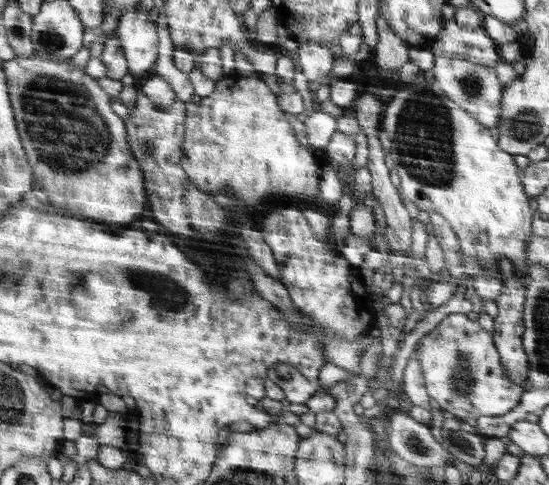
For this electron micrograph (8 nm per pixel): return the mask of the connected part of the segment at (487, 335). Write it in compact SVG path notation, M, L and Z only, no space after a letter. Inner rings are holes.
M451 314L443 318L441 322L426 334L414 348L417 360L420 362L426 381L426 391L429 394L432 404L441 410L446 410L460 420L466 418L478 419L480 416L501 416L513 410L520 403L523 387L515 384L504 374L504 368L500 363L499 349L495 345L492 333L485 331L477 319L472 320L463 314ZM463 377L468 378L466 388L458 390L456 382Z

